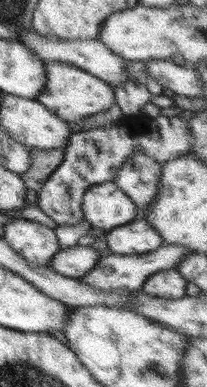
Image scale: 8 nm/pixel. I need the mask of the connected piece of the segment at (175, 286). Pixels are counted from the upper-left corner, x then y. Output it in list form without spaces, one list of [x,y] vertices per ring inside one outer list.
[[[176,269],[160,270],[145,281],[141,291],[152,297],[181,298],[186,295],[187,283],[188,280]]]

